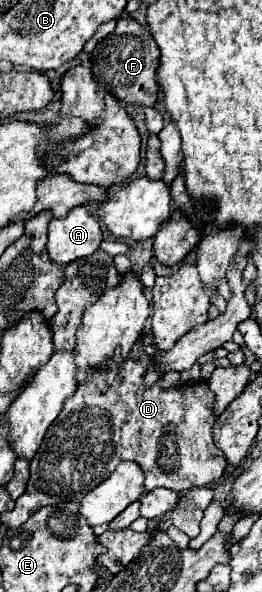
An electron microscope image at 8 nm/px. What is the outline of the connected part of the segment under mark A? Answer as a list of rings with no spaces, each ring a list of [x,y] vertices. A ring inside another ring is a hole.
[[[74,208],[64,220],[50,220],[48,258],[54,264],[70,264],[100,248],[102,230],[86,208]]]

